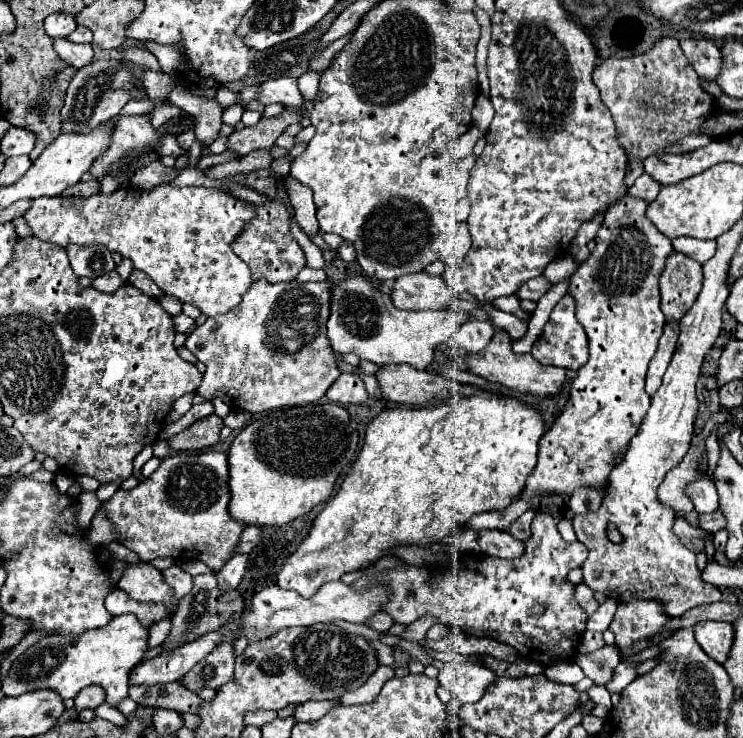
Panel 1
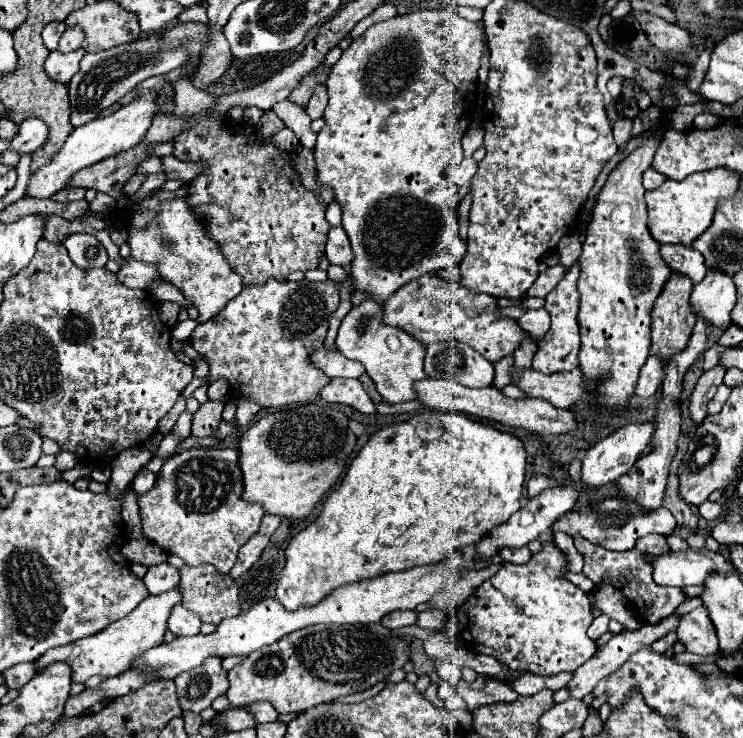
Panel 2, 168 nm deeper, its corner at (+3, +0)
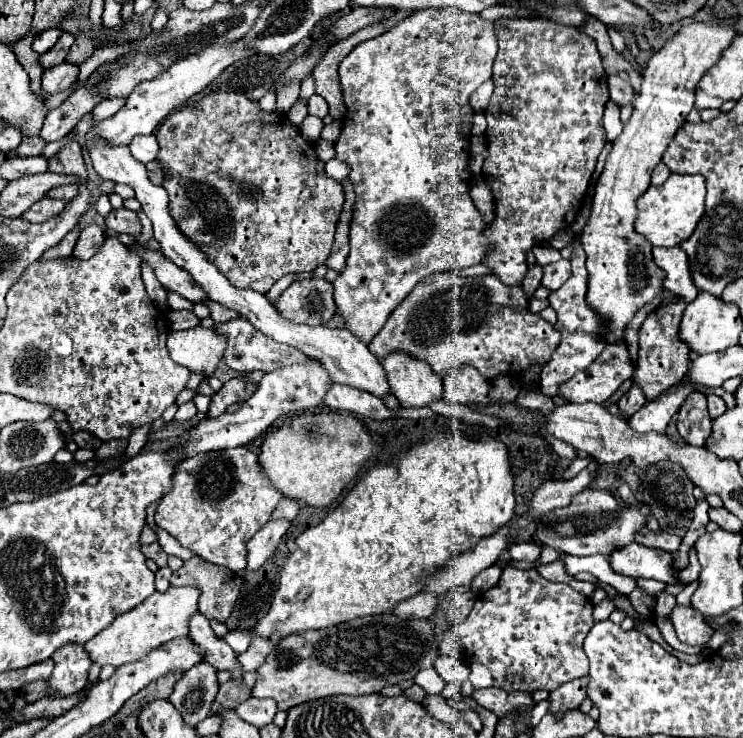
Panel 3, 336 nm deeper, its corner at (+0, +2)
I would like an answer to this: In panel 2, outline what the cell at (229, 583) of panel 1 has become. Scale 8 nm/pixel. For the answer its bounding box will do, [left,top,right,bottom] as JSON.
[229,533,269,579]

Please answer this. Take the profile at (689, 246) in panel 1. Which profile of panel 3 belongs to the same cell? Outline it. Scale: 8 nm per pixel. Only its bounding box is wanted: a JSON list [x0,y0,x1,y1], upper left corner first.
[652,247,698,303]

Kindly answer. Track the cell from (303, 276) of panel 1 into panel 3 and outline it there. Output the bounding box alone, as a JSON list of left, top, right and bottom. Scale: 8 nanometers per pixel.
[266,273,298,301]

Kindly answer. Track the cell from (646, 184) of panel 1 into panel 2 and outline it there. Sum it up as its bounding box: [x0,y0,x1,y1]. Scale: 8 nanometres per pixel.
[643,169,667,191]

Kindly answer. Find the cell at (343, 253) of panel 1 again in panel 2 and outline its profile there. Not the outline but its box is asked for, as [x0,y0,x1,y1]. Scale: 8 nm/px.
[325,225,353,267]

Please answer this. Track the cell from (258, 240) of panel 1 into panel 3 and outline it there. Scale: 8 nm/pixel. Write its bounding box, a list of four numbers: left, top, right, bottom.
[158,91,344,293]

